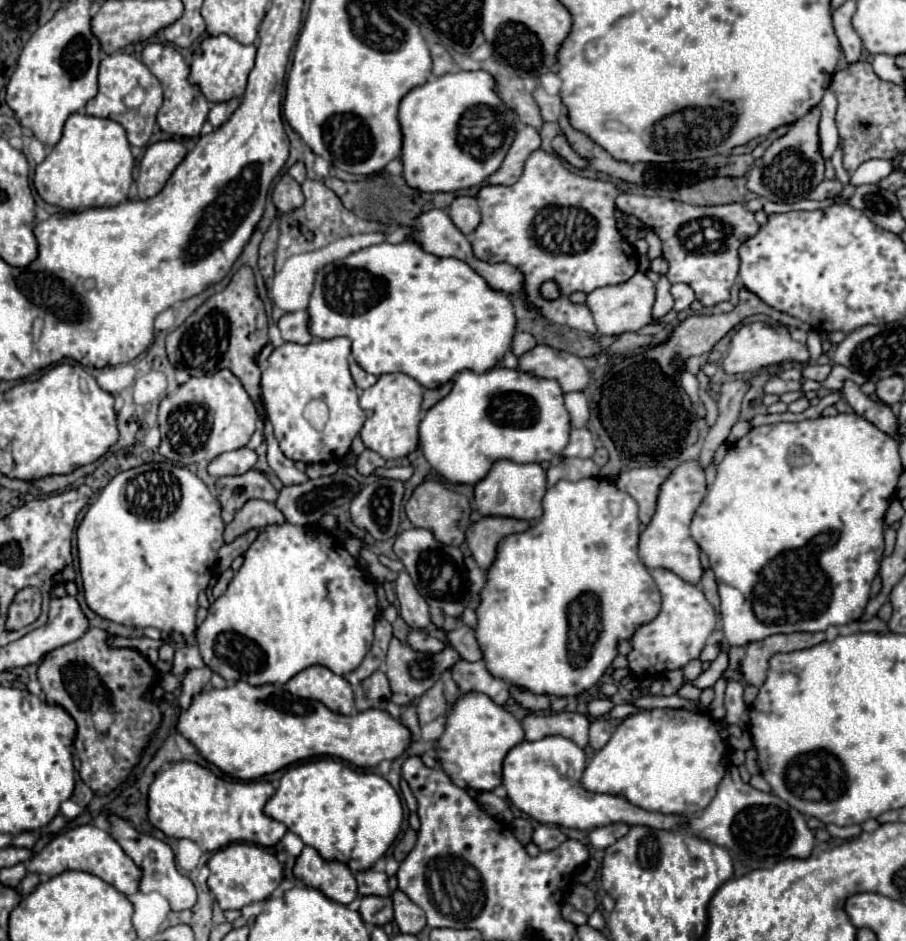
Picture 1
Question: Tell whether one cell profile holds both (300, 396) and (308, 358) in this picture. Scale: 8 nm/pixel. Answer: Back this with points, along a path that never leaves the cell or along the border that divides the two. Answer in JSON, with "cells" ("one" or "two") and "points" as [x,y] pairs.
{"cells":"one","points":[[304,377]]}

